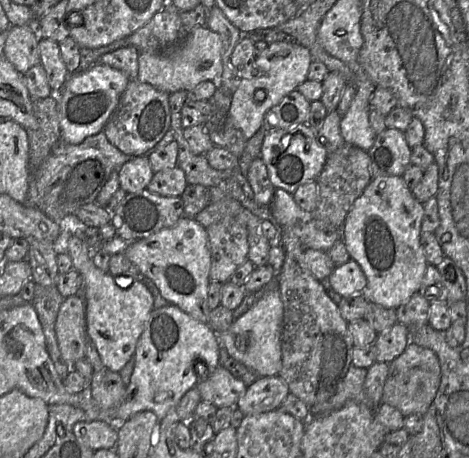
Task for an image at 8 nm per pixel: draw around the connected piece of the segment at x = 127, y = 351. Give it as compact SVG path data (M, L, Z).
M70 235L65 242L58 244L58 248L69 254L73 268L82 279L81 295L85 301L87 337L95 344L104 366L113 372L120 372L135 353L145 322L154 309L154 297L140 280L134 280L128 288L120 288L114 276L95 265L92 250L79 236Z

